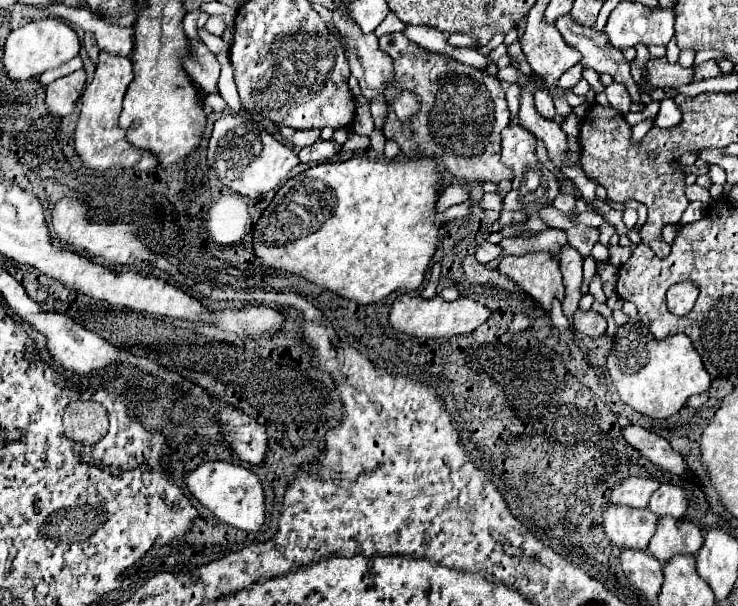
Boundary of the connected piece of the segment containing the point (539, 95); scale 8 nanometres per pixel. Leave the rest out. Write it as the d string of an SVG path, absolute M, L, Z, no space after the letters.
M545 89L535 91L535 107L537 111L545 117L545 119L553 119L555 117L555 107L553 107L553 99Z

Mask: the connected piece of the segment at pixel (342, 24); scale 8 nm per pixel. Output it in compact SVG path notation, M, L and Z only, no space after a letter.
M331 11L331 15L333 15L335 29L345 39L345 55L347 55L347 61L349 61L349 67L351 67L351 75L357 77L363 97L367 97L371 101L377 93L385 91L389 81L393 81L391 57L385 51L379 49L379 43L377 43L379 39L377 39L375 33L363 33L361 27L353 19L343 19L343 15L335 15L335 11Z

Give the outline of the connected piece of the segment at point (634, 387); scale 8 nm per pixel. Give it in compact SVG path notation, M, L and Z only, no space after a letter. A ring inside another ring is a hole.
M629 321L617 329L613 349L607 357L607 369L621 401L633 407L637 413L653 419L671 417L687 403L691 395L705 393L711 385L711 375L705 371L687 335L669 335L667 339L659 341L655 339L655 335L651 335L647 323L643 321ZM625 365L641 365L641 369L629 369ZM643 371L649 373L647 379L643 379Z

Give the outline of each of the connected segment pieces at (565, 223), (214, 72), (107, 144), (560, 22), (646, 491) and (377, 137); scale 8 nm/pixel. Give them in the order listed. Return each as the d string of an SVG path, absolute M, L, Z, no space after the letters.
M511 123L509 127L503 129L501 133L501 143L503 143L503 155L501 155L501 161L513 171L513 187L511 191L507 193L507 197L503 199L503 207L505 209L517 209L517 211L523 211L527 215L533 215L533 213L539 213L543 217L543 221L551 227L559 227L559 229L569 229L573 225L573 221L559 209L553 207L553 199L559 191L559 183L555 179L555 175L551 171L543 171L543 165L539 163L539 159L535 157L535 137L525 131L523 127Z
M189 39L189 55L183 59L183 67L207 93L217 91L219 63L203 41Z
M105 51L99 53L95 77L81 95L81 115L75 131L75 149L83 159L83 163L91 169L139 167L143 155L147 155L147 161L157 161L155 155L141 151L139 147L131 147L131 143L127 143L125 139L125 131L119 127L121 101L131 81L133 81L133 65L129 57L111 55Z
M571 13L559 17L555 21L555 27L563 35L563 39L575 47L583 59L581 63L585 67L591 67L599 73L609 73L617 83L625 83L629 89L629 95L635 103L641 103L639 99L639 85L631 77L631 67L625 61L621 51L611 51L607 47L607 35L589 27L583 27L571 19Z
M631 475L619 483L619 487L611 493L609 501L643 509L643 507L647 507L651 495L657 491L659 485L661 483L653 477L633 477Z
M375 129L375 131L369 135L369 139L371 139L371 149L381 157L381 155L383 155L383 145L385 145L385 135L383 135L383 131L381 131L381 129Z

